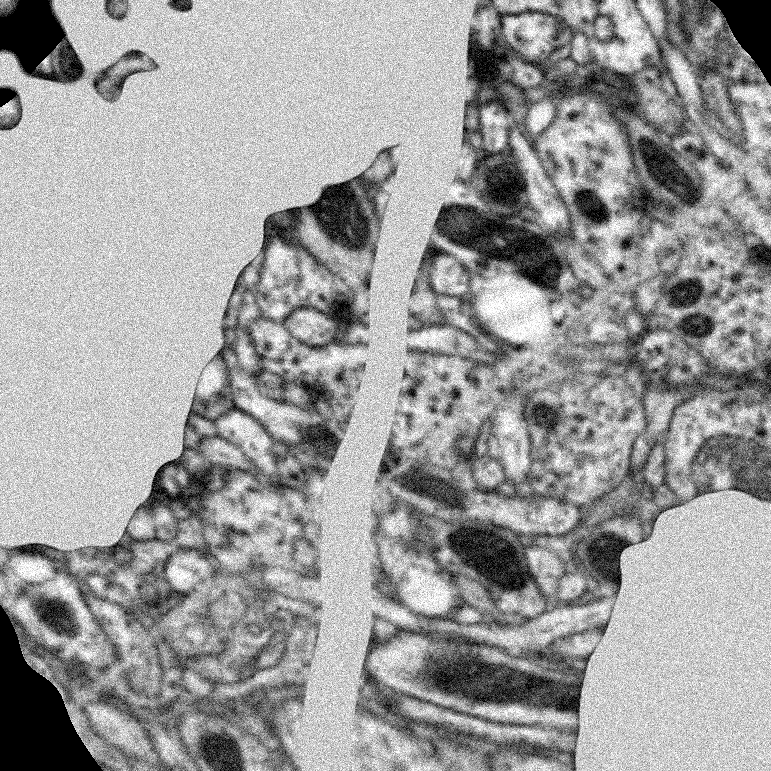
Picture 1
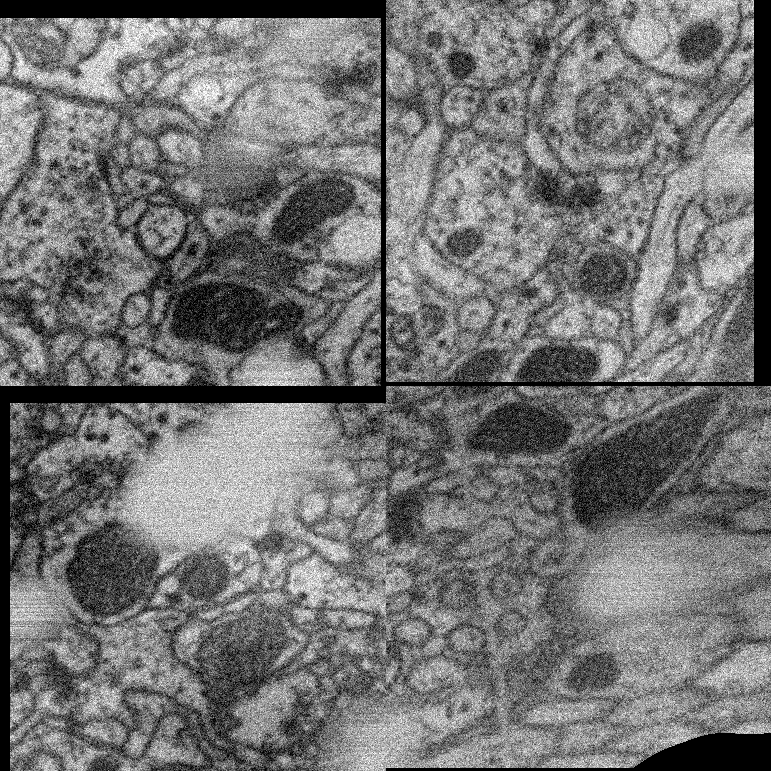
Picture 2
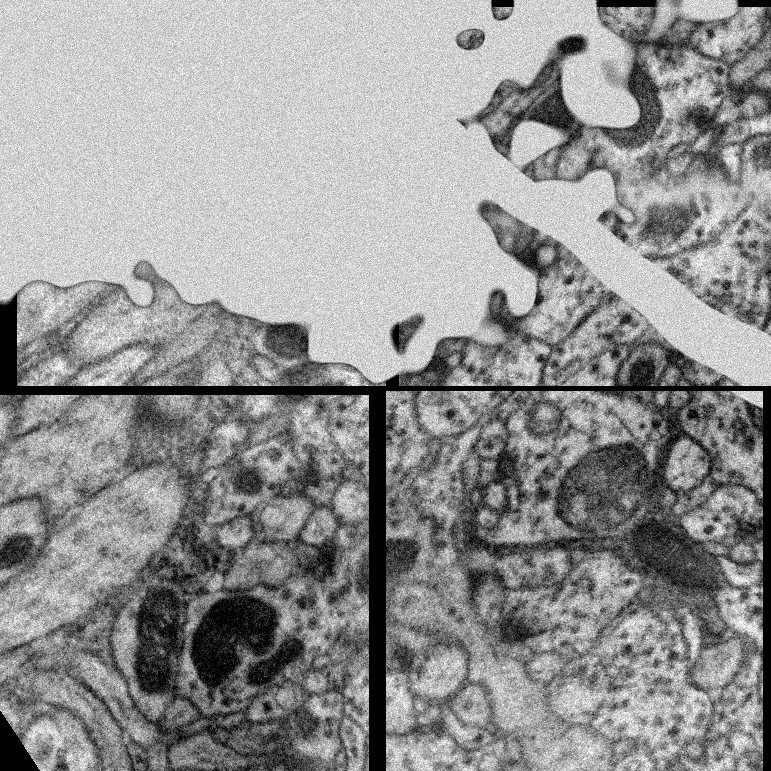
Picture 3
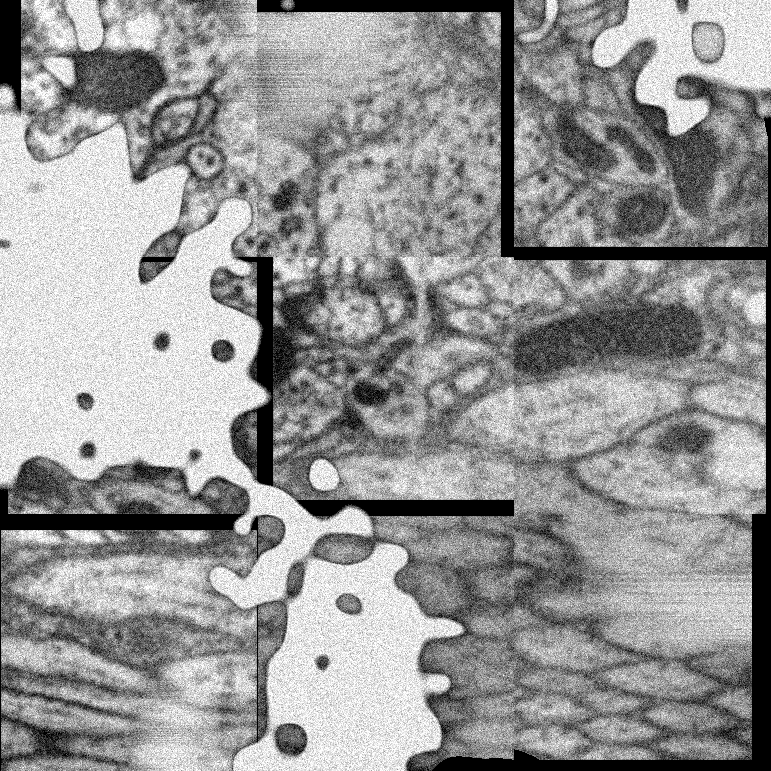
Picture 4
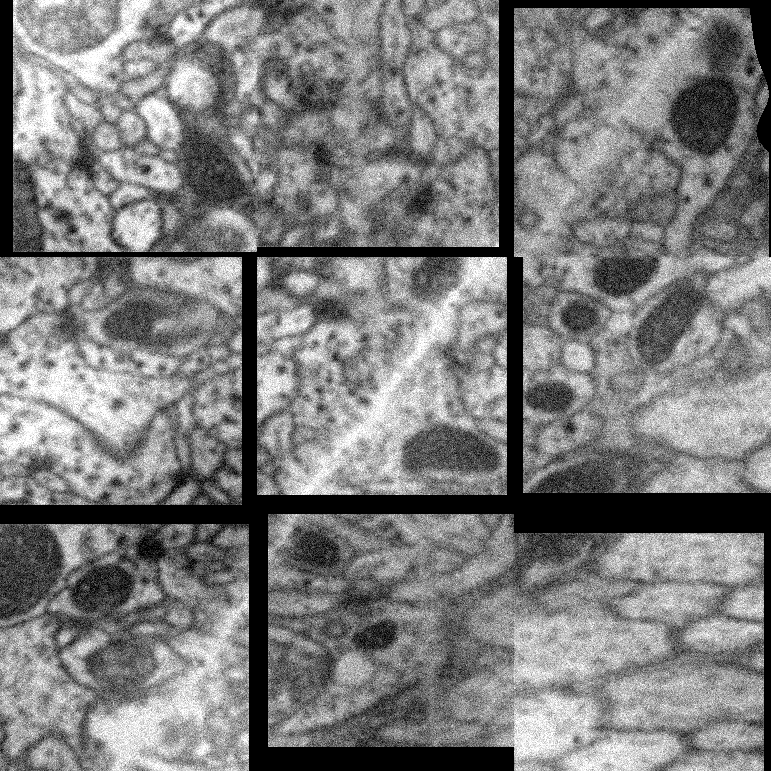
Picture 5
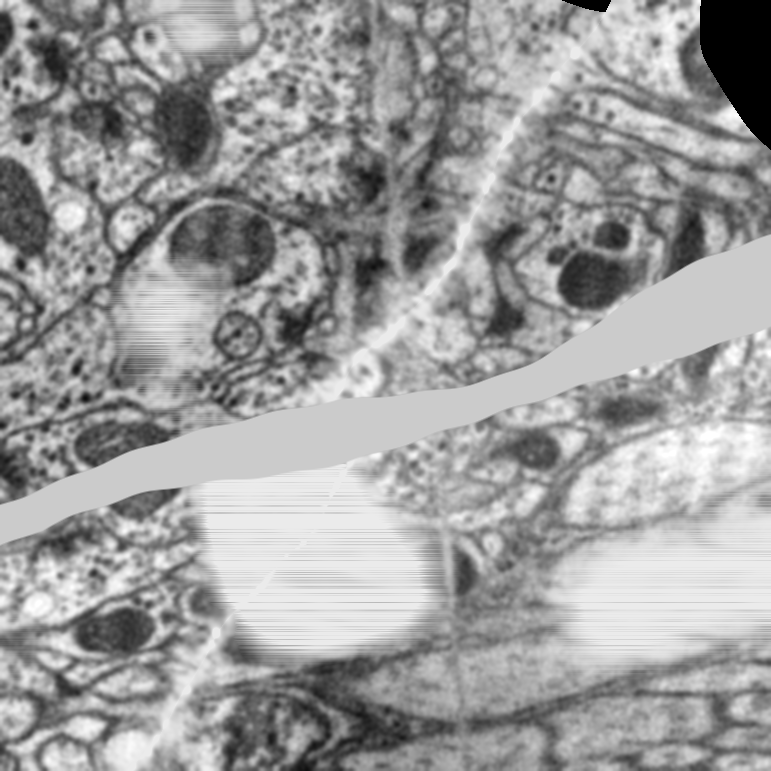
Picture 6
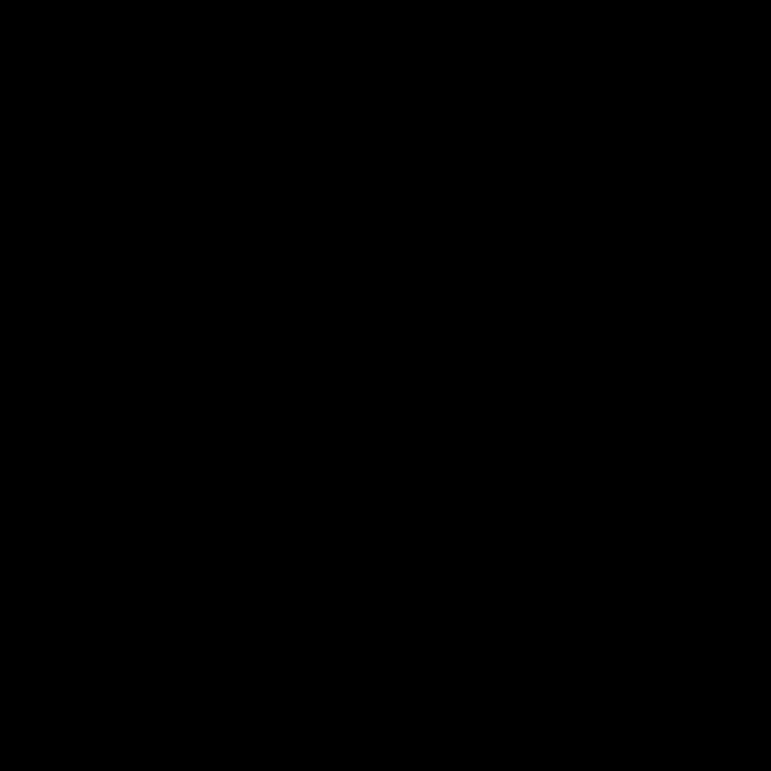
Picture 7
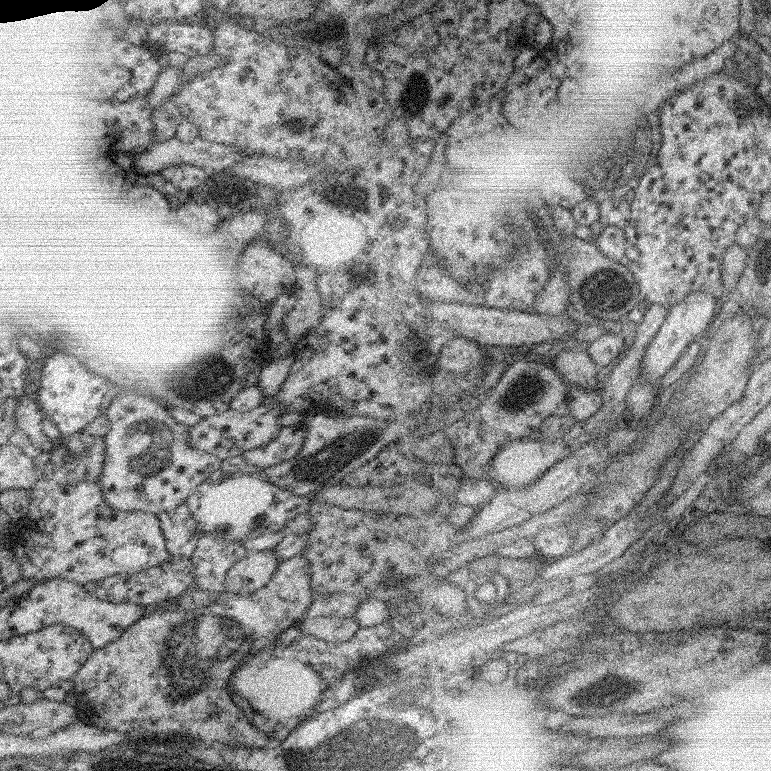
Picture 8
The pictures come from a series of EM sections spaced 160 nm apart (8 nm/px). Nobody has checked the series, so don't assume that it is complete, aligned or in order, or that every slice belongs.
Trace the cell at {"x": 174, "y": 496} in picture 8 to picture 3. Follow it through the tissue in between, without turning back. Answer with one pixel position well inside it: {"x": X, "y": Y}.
{"x": 727, "y": 279}

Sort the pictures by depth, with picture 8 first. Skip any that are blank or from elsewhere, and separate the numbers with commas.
8, 1, 2, 5, 3, 6, 4

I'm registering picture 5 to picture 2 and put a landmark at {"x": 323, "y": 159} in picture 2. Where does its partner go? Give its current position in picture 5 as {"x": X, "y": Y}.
{"x": 282, "y": 170}

